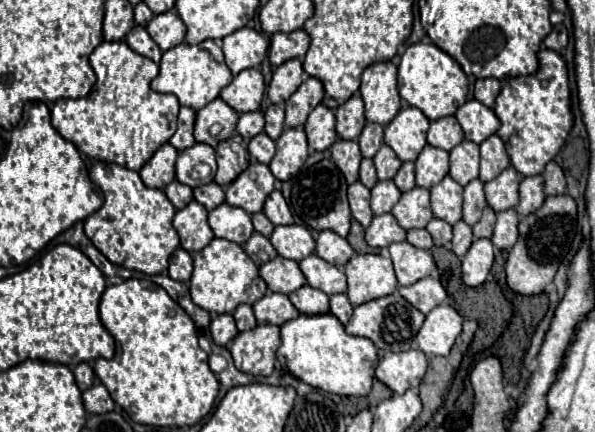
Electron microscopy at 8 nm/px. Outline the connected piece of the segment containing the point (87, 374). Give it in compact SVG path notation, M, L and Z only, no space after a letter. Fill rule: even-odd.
M80 363L80 365L76 365L74 377L76 377L76 383L78 383L80 391L86 391L88 387L94 385L94 369L90 367L90 363Z

